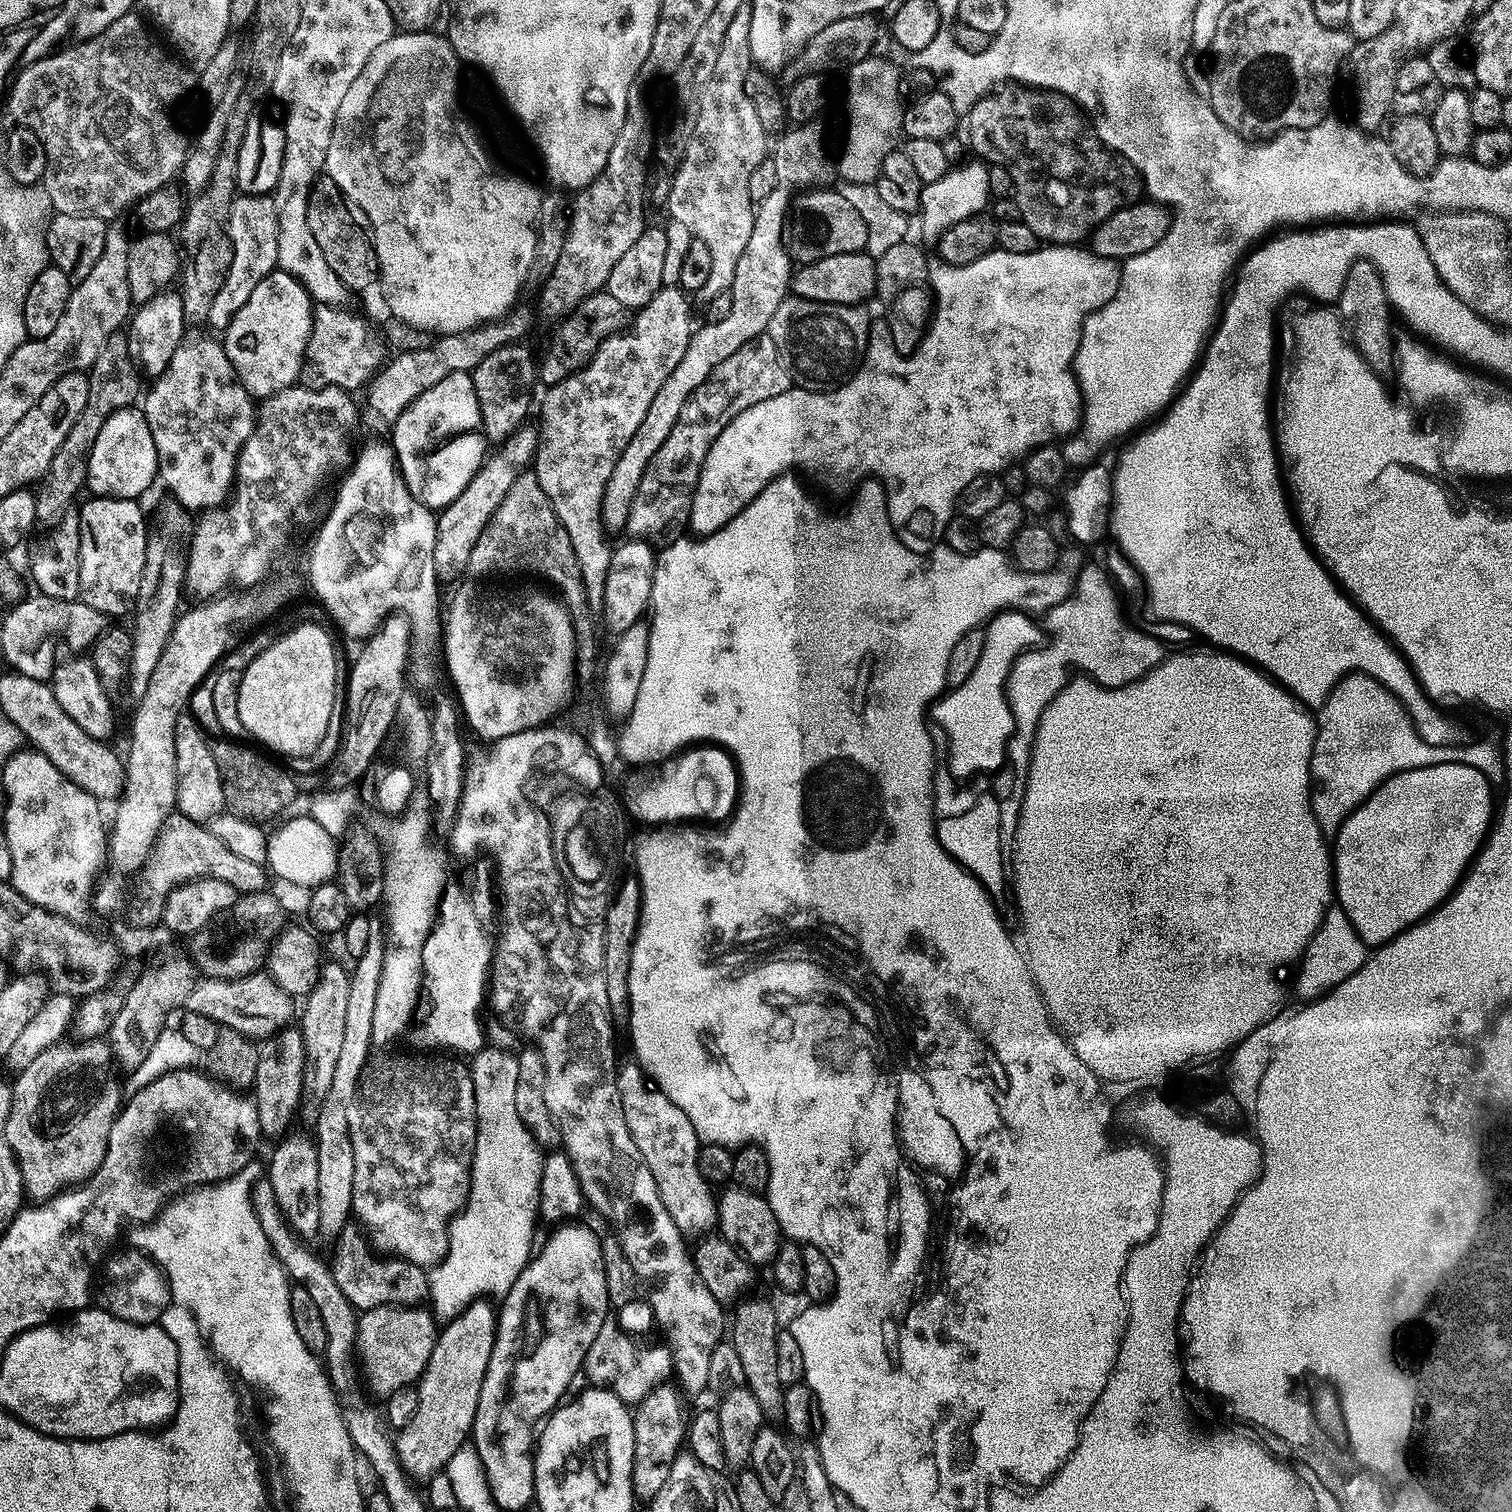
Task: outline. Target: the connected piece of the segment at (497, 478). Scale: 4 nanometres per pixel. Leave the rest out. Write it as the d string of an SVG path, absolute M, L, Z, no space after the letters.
M535 427L516 428L485 455L484 463L474 474L474 478L470 478L466 490L462 490L462 494L458 494L454 502L439 509L434 538L434 566L438 581L452 580L460 571L463 573L467 569L474 542L478 542L486 522L506 496L506 490L510 490L510 486L514 486L516 479L533 463L539 441L540 433Z

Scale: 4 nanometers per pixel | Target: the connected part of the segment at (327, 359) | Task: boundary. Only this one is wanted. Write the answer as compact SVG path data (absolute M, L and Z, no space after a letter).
M316 304L312 314L312 333L308 339L308 351L306 364L309 369L313 368L321 376L323 383L345 390L352 388L363 389L372 380L377 371L376 344L372 341L372 332L368 324L356 312L351 312L351 307L337 306L335 304Z

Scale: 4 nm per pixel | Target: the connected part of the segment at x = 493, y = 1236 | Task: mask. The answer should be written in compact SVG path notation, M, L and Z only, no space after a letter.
M486 1046L475 1053L473 1060L476 1061L471 1061L470 1071L472 1081L474 1082L474 1090L476 1091L476 1153L472 1155L472 1177L468 1187L468 1200L465 1202L464 1207L453 1216L452 1223L448 1225L448 1253L440 1259L439 1264L431 1265L427 1269L430 1306L435 1315L444 1322L453 1320L455 1316L465 1312L476 1300L493 1298L492 1296L503 1298L510 1290L510 1286L514 1286L514 1282L518 1282L518 1274L522 1274L522 1270L534 1255L532 1239L536 1236L536 1220L538 1221L538 1209L540 1206L540 1179L544 1169L544 1156L542 1155L540 1145L536 1143L536 1139L530 1134L526 1122L522 1122L522 1118L518 1116L518 1109L514 1102L514 1093L516 1093L518 1087L518 1070L520 1069L519 1055L515 1051L507 1052L504 1048L498 1049Z

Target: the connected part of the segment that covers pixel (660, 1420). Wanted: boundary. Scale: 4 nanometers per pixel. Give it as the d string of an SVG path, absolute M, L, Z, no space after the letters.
M668 1382L657 1385L656 1388L652 1389L652 1393L646 1399L641 1400L639 1404L635 1405L634 1411L632 1412L632 1425L634 1426L634 1438L636 1439L634 1442L634 1466L632 1467L632 1493L636 1495L637 1501L640 1502L652 1501L658 1494L658 1490L662 1490L662 1482L666 1482L666 1478L670 1474L670 1466L674 1466L674 1458L680 1455L686 1444L686 1416L684 1418L684 1408L680 1405L681 1393L675 1387L672 1389L670 1385L671 1383Z

